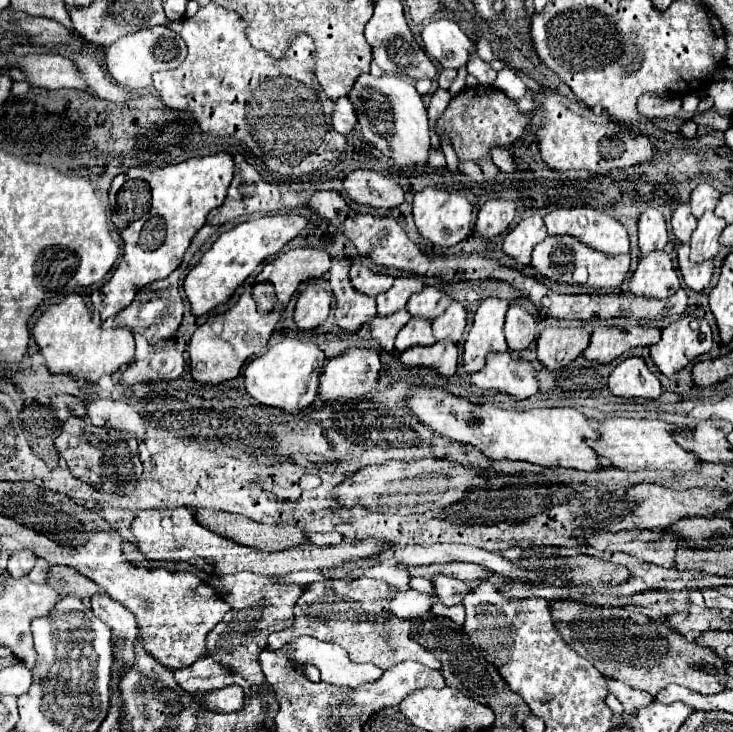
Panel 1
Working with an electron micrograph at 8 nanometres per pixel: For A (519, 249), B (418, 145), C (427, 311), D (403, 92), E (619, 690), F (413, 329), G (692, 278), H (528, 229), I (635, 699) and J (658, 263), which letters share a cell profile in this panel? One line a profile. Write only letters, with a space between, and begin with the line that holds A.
A H
B D
C
E I
F
G
J

